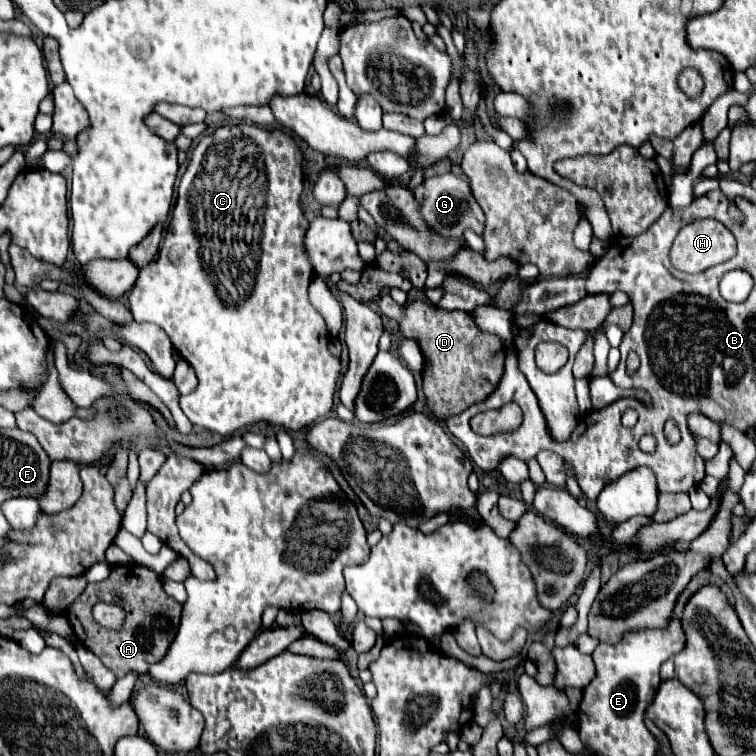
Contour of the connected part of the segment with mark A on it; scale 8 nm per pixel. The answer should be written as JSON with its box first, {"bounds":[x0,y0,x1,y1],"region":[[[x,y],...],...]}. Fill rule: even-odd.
{"bounds":[66,563,182,677],"region":[[[128,563],[122,569],[114,569],[106,581],[88,585],[84,593],[68,607],[66,617],[78,643],[90,649],[116,677],[124,677],[128,673],[142,677],[148,673],[152,663],[158,663],[168,653],[168,647],[172,645],[178,631],[180,611],[182,605],[164,593],[162,579],[154,571],[136,563]],[[98,601],[124,609],[126,617],[118,629],[108,629],[96,623],[92,617],[92,607]]]}

